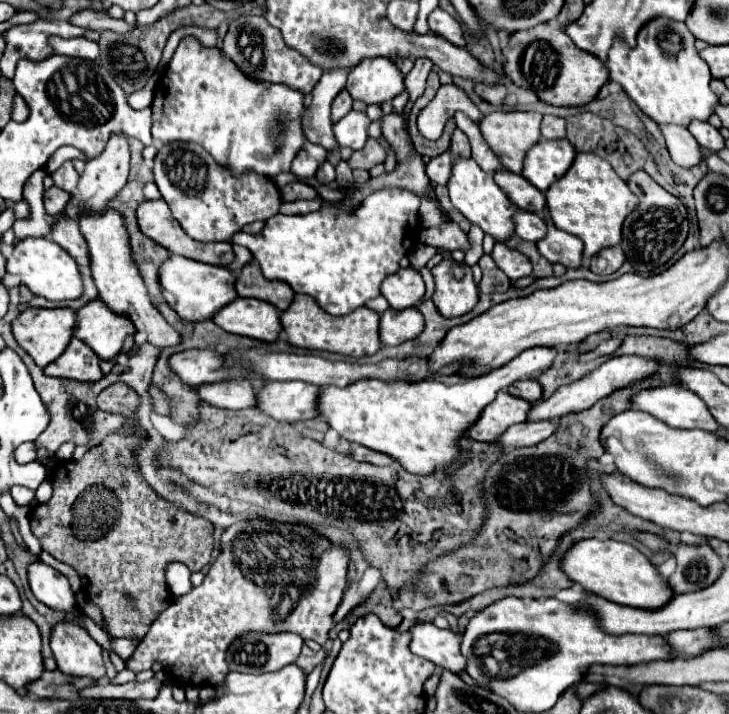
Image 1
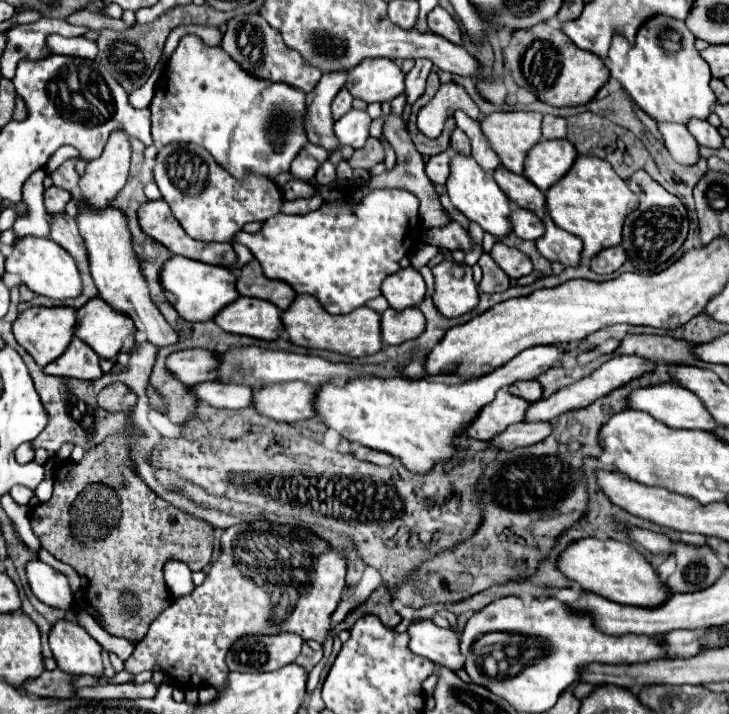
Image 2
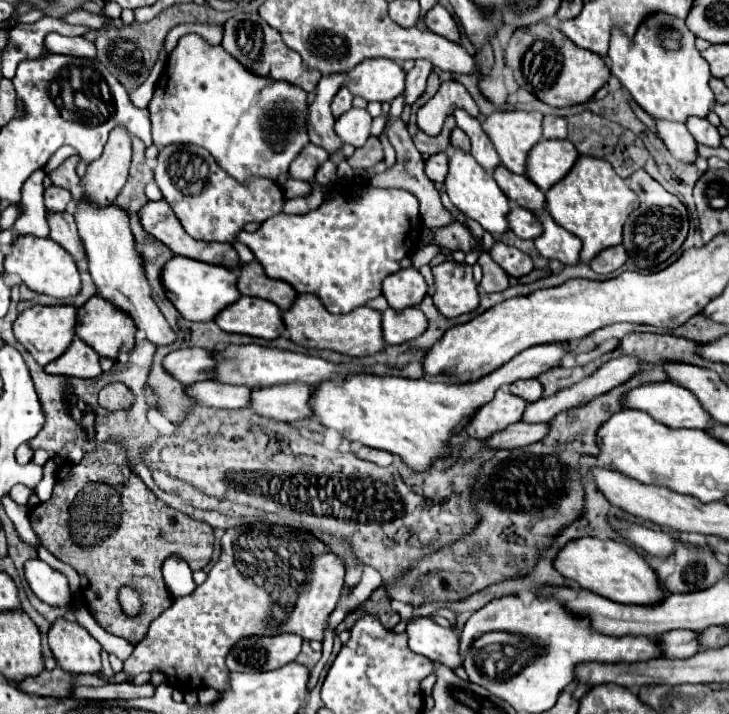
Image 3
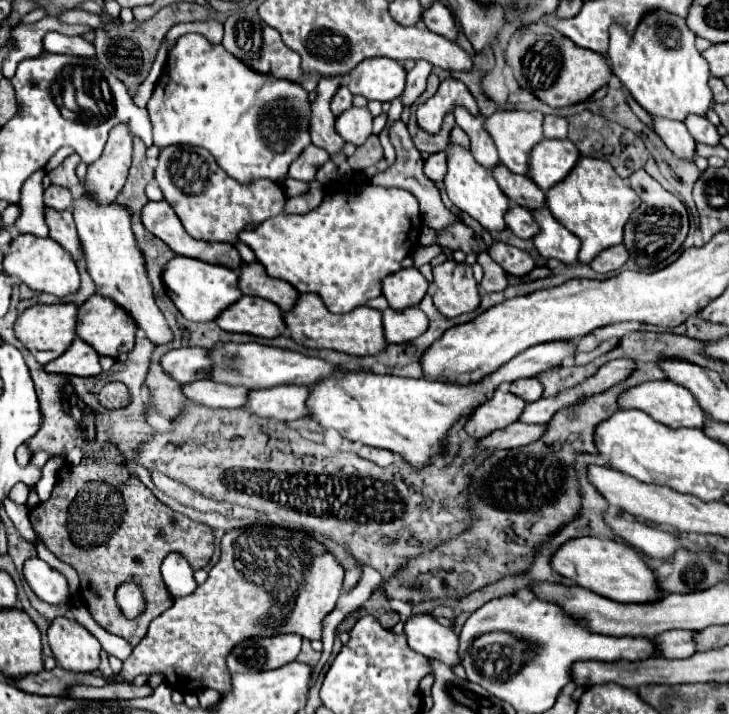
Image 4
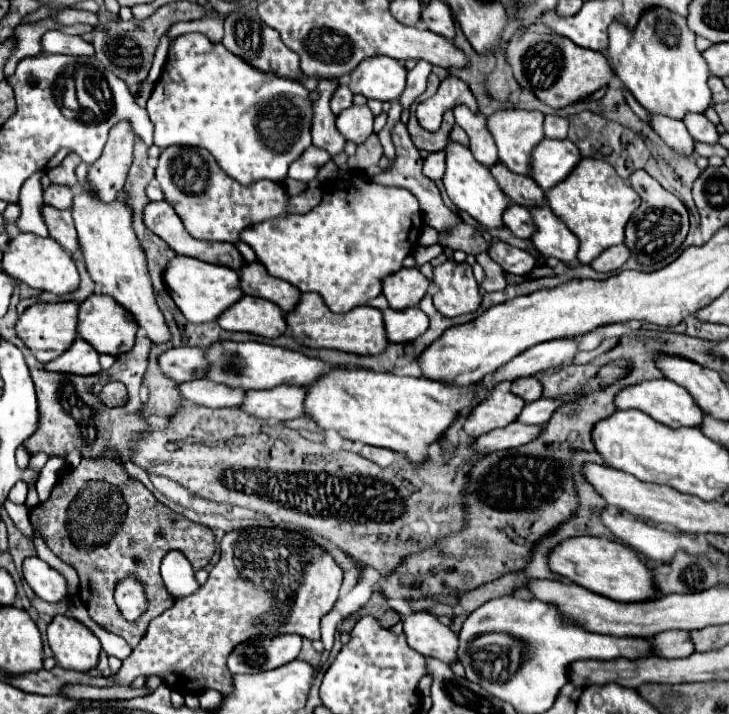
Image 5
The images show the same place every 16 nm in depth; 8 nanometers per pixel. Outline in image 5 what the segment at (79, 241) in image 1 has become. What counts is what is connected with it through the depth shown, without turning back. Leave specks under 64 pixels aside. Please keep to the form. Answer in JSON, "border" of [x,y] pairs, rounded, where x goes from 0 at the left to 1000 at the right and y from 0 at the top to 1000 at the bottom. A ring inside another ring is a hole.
{"border":[[[71,289],[58,291],[63,317],[69,322],[69,331],[77,333],[77,339],[82,339],[99,359],[110,356],[107,353],[107,336],[104,336],[104,319],[102,319],[102,308],[96,294],[77,294]]]}

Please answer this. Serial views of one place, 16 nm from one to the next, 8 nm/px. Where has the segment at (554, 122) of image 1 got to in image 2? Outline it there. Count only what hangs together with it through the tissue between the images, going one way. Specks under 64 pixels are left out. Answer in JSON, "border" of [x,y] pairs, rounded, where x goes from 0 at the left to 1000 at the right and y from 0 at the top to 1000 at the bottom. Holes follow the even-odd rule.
{"border":[[[746,162],[743,168],[743,190],[752,196],[776,193],[776,168],[765,162]]]}

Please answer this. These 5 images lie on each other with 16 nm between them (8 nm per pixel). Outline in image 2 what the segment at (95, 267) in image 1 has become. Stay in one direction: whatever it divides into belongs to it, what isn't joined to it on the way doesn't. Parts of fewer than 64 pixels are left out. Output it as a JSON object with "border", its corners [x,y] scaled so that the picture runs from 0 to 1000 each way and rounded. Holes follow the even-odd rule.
{"border":[[[110,291],[104,300],[104,311],[112,333],[118,336],[123,381],[132,395],[134,415],[159,437],[181,445],[184,457],[189,462],[198,462],[203,468],[203,479],[211,482],[214,487],[241,482],[244,479],[241,462],[225,448],[225,443],[219,443],[219,434],[206,420],[206,409],[203,401],[198,398],[198,387],[192,387],[192,373],[187,370],[187,359],[181,353],[181,333],[170,300],[165,300],[165,294],[159,291],[143,291],[143,294]]]}

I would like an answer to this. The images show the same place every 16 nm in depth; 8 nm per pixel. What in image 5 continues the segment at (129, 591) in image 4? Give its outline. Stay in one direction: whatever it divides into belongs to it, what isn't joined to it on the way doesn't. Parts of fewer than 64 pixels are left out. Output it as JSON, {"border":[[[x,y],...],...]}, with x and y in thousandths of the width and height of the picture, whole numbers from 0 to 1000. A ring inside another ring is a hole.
{"border":[[[178,807],[176,812],[167,812],[159,821],[156,835],[159,835],[159,846],[173,868],[187,868],[200,857],[203,843],[198,835],[198,824],[184,807]]]}

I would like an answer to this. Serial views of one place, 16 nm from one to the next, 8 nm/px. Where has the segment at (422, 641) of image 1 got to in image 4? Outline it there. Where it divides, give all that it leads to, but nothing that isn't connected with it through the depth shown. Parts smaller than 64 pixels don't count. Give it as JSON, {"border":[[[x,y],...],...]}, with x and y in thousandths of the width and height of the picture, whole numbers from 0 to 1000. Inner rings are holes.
{"border":[[[562,863],[557,868],[557,891],[560,891],[560,905],[590,922],[609,927],[612,933],[623,936],[631,930],[628,919],[628,888],[623,888],[620,880],[604,877],[595,863]]]}

